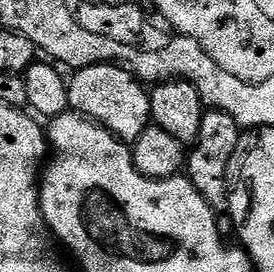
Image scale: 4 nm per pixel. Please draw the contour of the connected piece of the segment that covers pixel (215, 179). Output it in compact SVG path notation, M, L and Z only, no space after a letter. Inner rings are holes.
M207 109L200 120L198 139L189 147L184 167L190 183L197 188L200 196L204 196L204 200L218 215L218 227L224 236L229 235L234 228L234 221L229 216L230 185L226 183L226 177L228 176L230 161L236 152L236 144L241 135L242 130L238 125L238 121L228 112Z

